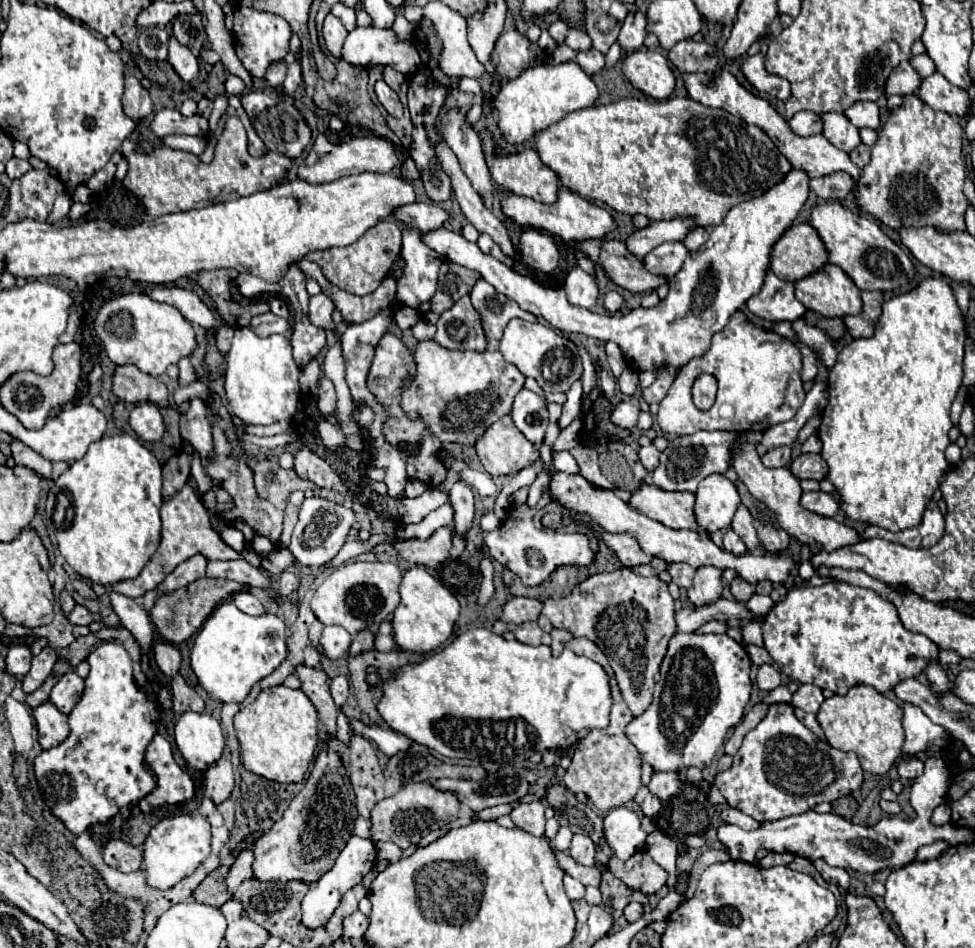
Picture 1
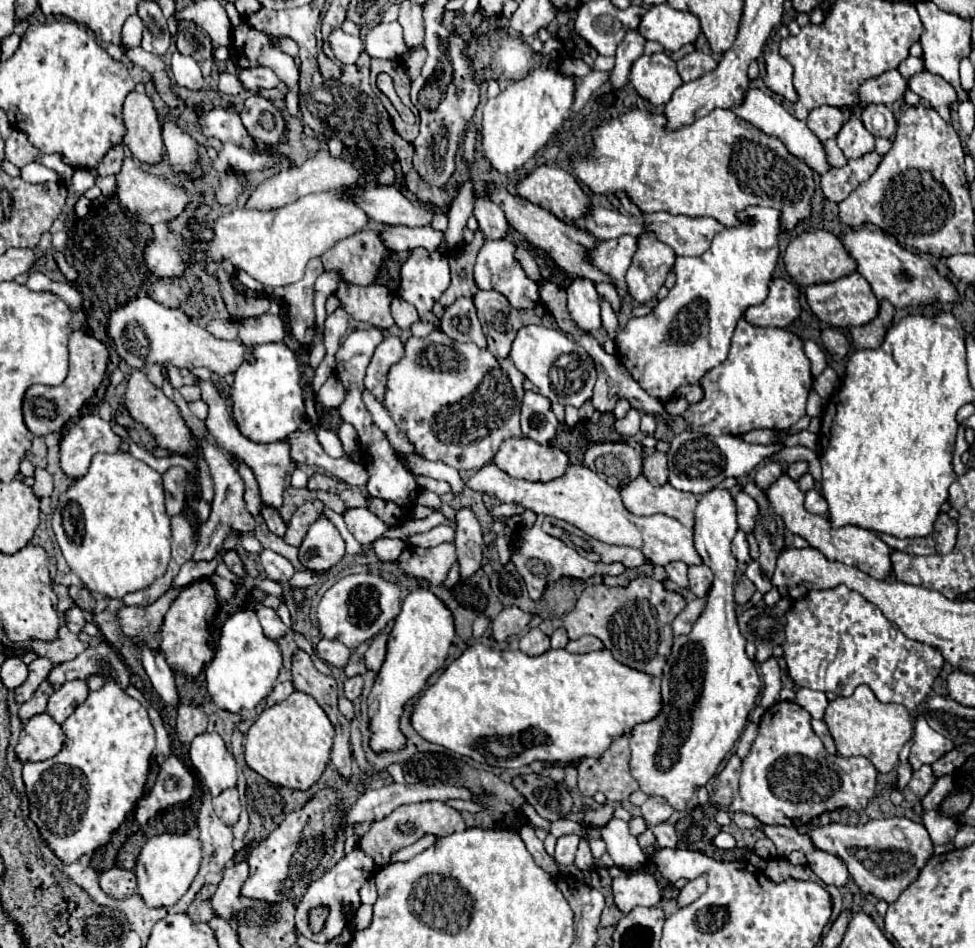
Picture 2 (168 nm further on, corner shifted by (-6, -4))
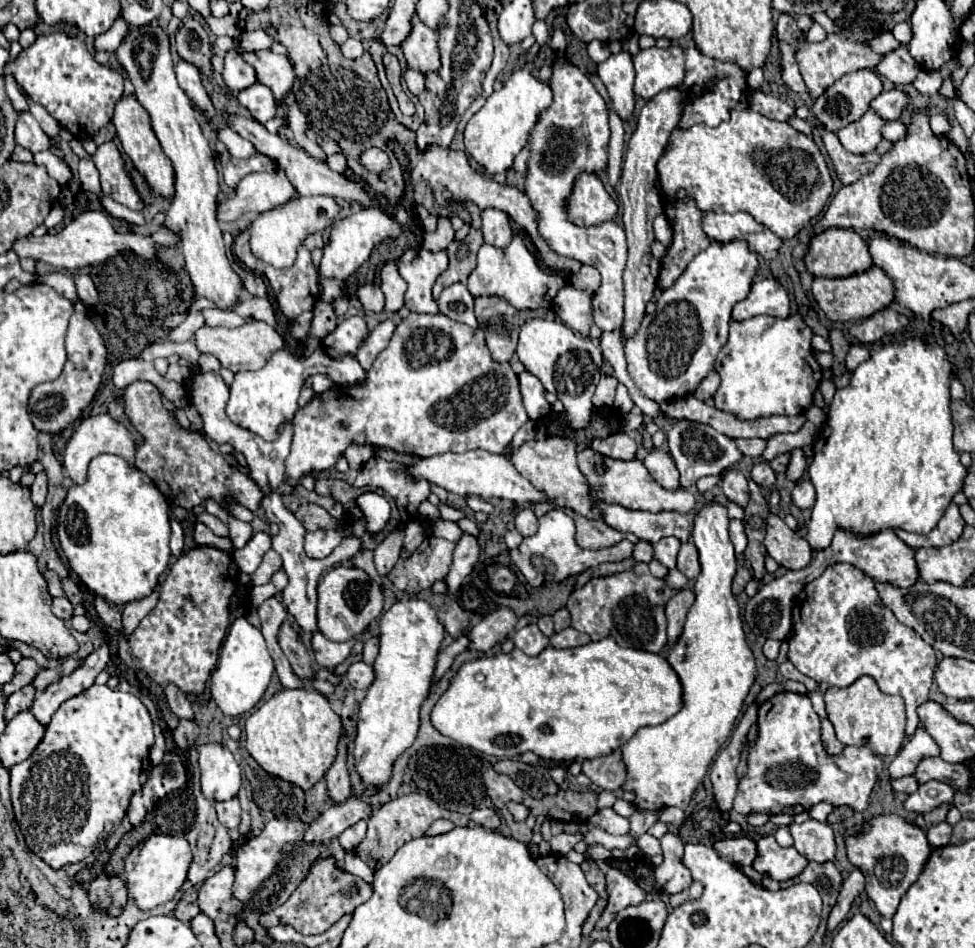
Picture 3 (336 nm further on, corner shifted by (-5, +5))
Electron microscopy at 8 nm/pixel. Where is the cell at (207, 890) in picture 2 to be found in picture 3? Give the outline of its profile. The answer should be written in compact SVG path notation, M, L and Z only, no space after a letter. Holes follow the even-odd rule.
M198 887L186 889L184 895L182 895L182 899L178 901L178 905L174 909L174 917L180 919L180 921L184 921L184 923L188 923L190 919L194 919L200 913L196 897L198 897Z

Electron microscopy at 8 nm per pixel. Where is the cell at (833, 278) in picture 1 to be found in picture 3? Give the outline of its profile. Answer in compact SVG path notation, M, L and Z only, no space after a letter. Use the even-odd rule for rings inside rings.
M870 267L864 273L850 275L844 279L814 279L812 293L820 305L820 309L826 313L832 321L852 321L852 319L864 319L870 317L894 303L894 285L892 279L882 271L880 267Z

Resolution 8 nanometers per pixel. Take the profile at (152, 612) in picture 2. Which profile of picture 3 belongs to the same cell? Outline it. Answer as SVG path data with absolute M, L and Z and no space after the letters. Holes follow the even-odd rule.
M100 597L94 599L94 607L100 615L100 619L104 621L104 625L116 629L116 631L122 631L122 615L120 615L120 609L114 607L114 605L106 605L106 601L102 601Z

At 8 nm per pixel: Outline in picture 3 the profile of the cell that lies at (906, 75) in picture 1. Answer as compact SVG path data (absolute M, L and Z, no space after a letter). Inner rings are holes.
M860 69L860 71L854 71L854 73L846 73L846 77L840 77L830 89L826 89L826 93L822 93L814 105L812 105L812 111L814 111L814 117L832 133L836 133L838 129L858 121L870 107L870 101L874 97L878 97L878 93L882 91L882 81L878 77L878 71L874 69Z

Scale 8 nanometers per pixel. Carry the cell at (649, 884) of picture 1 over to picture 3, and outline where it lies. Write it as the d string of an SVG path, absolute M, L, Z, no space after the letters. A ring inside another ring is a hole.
M604 861L596 863L598 869L606 875L606 891L608 891L608 905L602 911L602 917L596 923L596 929L606 929L610 921L628 905L640 905L646 893L636 885L634 879L620 873L618 869L610 867Z

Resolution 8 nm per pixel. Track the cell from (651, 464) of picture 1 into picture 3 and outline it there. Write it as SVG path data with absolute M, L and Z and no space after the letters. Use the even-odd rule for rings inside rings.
M654 449L646 461L644 461L646 469L650 471L650 475L664 487L664 489L680 489L680 483L678 483L678 469L672 461L672 457L662 451L662 449Z

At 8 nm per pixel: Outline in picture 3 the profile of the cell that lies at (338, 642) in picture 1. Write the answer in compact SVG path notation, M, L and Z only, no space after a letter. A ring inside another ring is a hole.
M314 633L314 639L312 639L314 659L326 669L334 669L350 655L352 645L354 645L354 639L344 641L344 643L334 643L334 641L328 641L322 633Z

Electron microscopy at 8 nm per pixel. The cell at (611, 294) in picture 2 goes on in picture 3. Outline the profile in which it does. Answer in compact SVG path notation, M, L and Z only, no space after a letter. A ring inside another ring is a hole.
M582 265L582 269L572 277L572 285L576 289L584 289L584 291L590 291L594 293L600 285L600 277L598 277L598 271L594 267L588 267L588 265Z

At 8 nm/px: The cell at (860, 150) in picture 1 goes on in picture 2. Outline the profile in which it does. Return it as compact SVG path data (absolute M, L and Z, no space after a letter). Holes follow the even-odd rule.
M827 140L827 142L823 142L823 146L827 150L827 162L831 166L837 166L839 168L839 166L845 166L847 164L847 158L843 156L843 152L835 148L835 140Z

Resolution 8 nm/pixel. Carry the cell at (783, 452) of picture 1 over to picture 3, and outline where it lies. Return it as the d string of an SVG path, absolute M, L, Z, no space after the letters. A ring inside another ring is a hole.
M758 461L758 463L754 465L750 477L752 477L752 481L754 481L758 487L762 487L762 489L772 487L774 481L776 481L776 473L770 469L770 465L768 465L766 461Z

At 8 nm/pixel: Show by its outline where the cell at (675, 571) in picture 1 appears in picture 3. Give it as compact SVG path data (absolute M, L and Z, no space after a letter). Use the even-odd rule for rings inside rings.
M662 537L660 541L652 543L654 547L654 557L668 569L676 567L676 555L680 549L680 541L676 537Z

